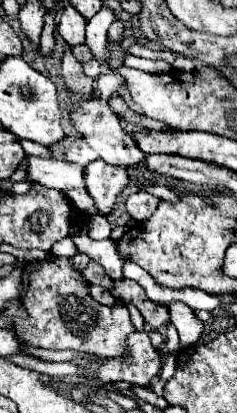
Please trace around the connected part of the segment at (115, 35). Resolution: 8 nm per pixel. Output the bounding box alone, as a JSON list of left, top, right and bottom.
[107,20,123,44]

